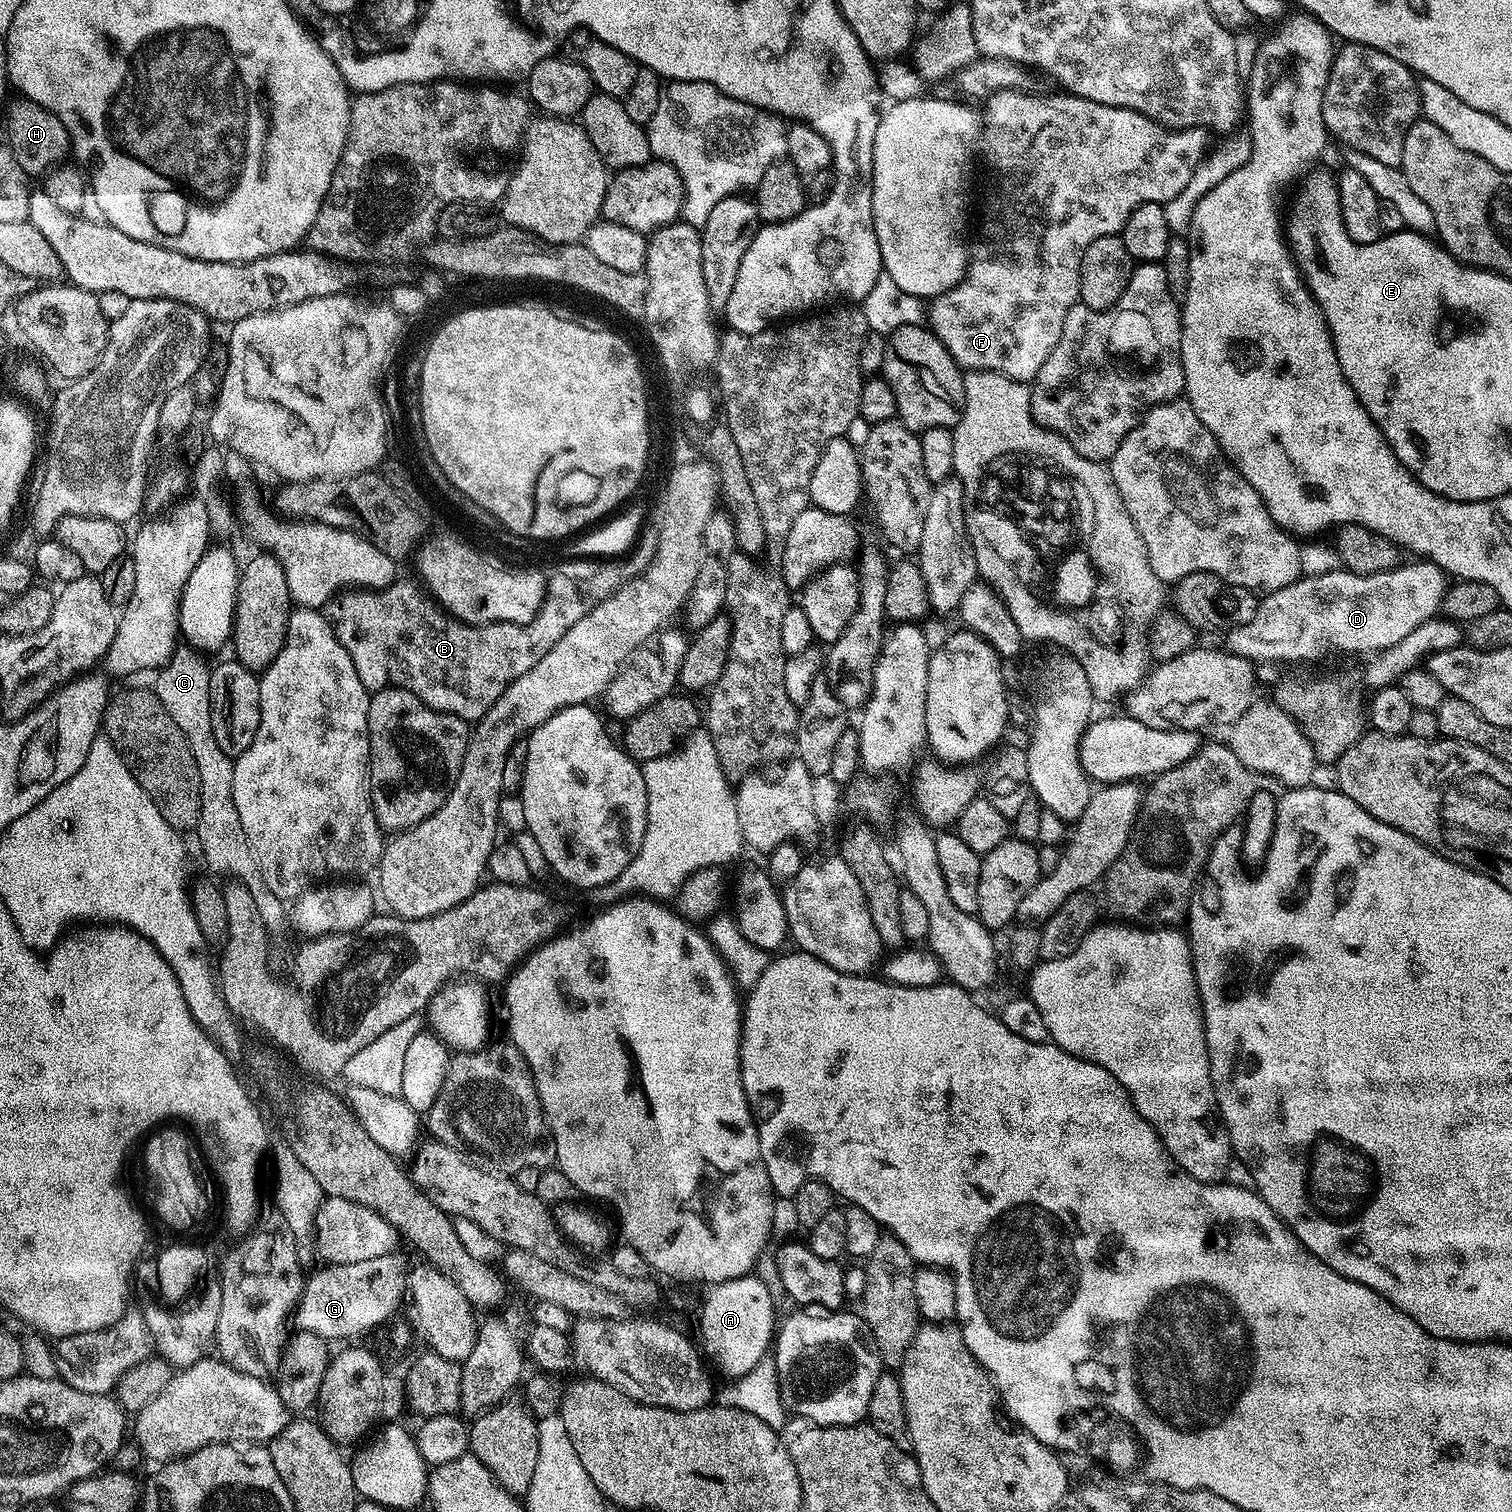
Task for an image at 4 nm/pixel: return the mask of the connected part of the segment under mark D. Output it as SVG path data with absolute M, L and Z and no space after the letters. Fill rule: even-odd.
M1431 562L1412 563L1416 564L1401 563L1389 572L1379 572L1369 576L1359 576L1347 570L1337 570L1326 574L1318 574L1317 576L1301 575L1300 579L1290 586L1282 586L1282 590L1274 590L1267 593L1261 599L1258 606L1258 614L1254 614L1254 618L1249 624L1238 624L1227 629L1227 632L1229 631L1228 644L1226 643L1227 651L1253 662L1259 662L1259 660L1320 660L1331 648L1337 648L1340 652L1368 652L1367 654L1382 652L1385 648L1394 646L1394 642L1402 642L1402 638L1406 638L1406 634L1410 634L1410 630L1418 630L1418 626L1422 626L1422 622L1433 619L1441 611L1446 591L1446 583L1444 584L1446 574L1439 566Z

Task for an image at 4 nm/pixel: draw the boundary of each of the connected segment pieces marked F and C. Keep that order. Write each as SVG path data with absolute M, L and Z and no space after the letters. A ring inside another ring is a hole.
M999 92L993 96L989 96L986 103L982 108L982 118L986 123L986 144L992 147L992 156L996 159L996 168L1004 175L1004 181L1001 182L1000 188L1000 205L992 212L992 221L984 228L984 237L975 245L974 243L970 248L970 263L967 272L964 273L964 279L960 283L956 284L948 292L943 292L941 296L935 297L931 301L932 310L927 311L927 319L931 320L930 328L935 332L939 340L944 343L946 350L964 370L979 370L982 372L1001 372L1003 376L1008 376L1012 380L1018 380L1021 382L1031 382L1036 379L1038 370L1042 370L1042 362L1046 362L1046 358L1050 358L1050 350L1054 350L1054 346L1058 346L1058 338L1062 338L1062 326L1066 322L1066 314L1070 311L1074 305L1076 305L1080 298L1080 271L1082 270L1082 254L1086 250L1086 246L1090 246L1090 242L1095 242L1097 238L1103 236L1115 236L1123 233L1126 226L1126 218L1130 218L1130 214L1138 206L1142 206L1146 202L1154 202L1155 204L1164 205L1168 200L1174 198L1176 194L1182 192L1185 189L1186 184L1190 180L1190 176L1194 174L1194 170L1204 159L1206 153L1209 151L1210 144L1208 144L1209 133L1202 128L1181 128L1179 130L1175 128L1167 128L1163 124L1152 120L1148 116L1138 114L1134 110L1129 108L1115 108L1109 104L1103 104L1102 102L1094 102L1093 100L1087 100L1081 96L1073 96L1071 94L1062 94L1064 96L1052 96L1053 94L1033 94L1030 92Z
M186 644L177 645L175 651L172 652L172 656L168 659L167 663L163 665L157 671L156 684L154 683L154 691L156 696L159 698L159 701L162 702L164 707L166 707L166 712L170 714L170 718L174 719L174 724L178 726L180 730L182 730L185 738L187 739L188 745L190 746L190 750L192 755L194 755L195 766L198 768L199 774L199 784L200 784L200 810L199 810L199 822L198 826L194 829L194 836L198 838L198 844L200 846L200 850L202 852L202 856L207 864L207 866L216 874L222 874L224 876L228 876L230 878L234 878L241 887L246 888L248 892L250 892L251 898L254 899L254 902L257 903L258 914L262 915L262 920L266 923L266 930L269 932L271 937L276 938L276 936L282 934L286 930L286 904L285 901L282 901L273 891L270 890L268 886L266 886L266 882L263 881L261 876L261 871L258 870L257 863L254 861L254 856L250 851L249 842L246 839L246 834L243 833L242 822L238 819L238 810L235 809L235 805L233 802L233 782L234 782L234 770L233 766L235 761L233 757L228 756L220 746L218 746L217 739L214 738L213 734L213 723L210 721L210 702L209 702L209 684L210 678L209 674L211 672L209 664L207 665L202 659L204 659L194 648L190 647Z

